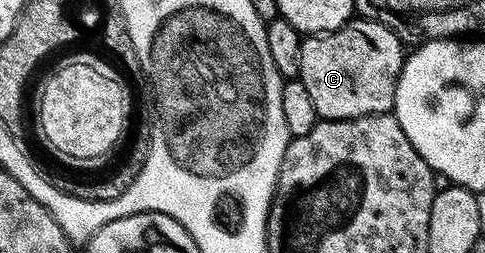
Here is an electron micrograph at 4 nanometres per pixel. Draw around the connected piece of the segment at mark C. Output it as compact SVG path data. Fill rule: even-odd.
M355 18L338 32L323 34L320 36L312 36L302 41L302 61L300 62L300 79L304 86L308 86L308 95L312 97L312 102L316 105L319 117L323 121L328 120L359 120L365 116L385 116L393 113L394 103L396 102L396 90L400 82L400 74L403 66L406 65L406 57L408 48L405 48L403 37L392 31L388 26L384 26L375 20L364 20Z

